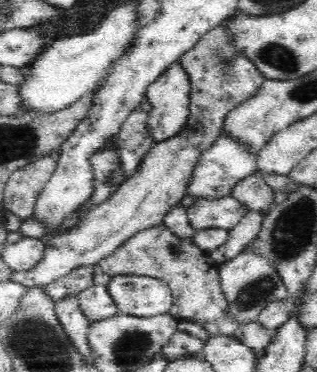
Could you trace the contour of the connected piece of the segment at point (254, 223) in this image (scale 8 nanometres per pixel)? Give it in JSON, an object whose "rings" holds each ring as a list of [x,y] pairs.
{"rings":[[[247,212],[247,214],[229,230],[227,242],[215,250],[209,252],[212,262],[223,264],[228,259],[239,256],[244,250],[244,246],[258,237],[263,222],[262,214]]]}

